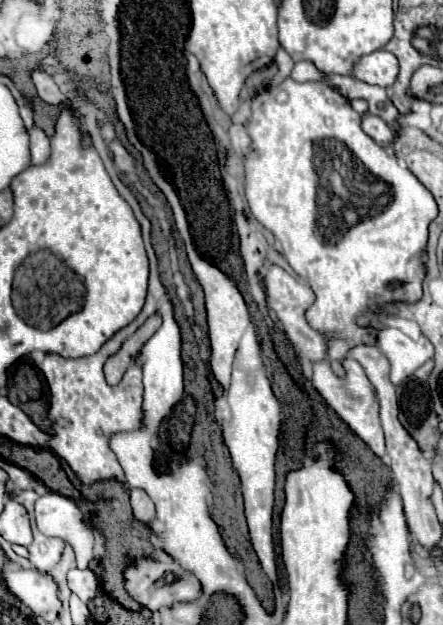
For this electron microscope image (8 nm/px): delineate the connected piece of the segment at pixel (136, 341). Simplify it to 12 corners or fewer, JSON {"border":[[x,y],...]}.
{"border":[[153,314],[103,366],[107,384],[123,378],[161,318]]}

